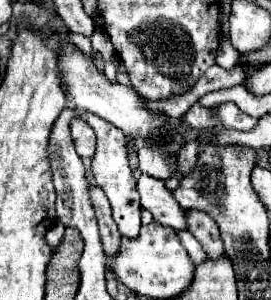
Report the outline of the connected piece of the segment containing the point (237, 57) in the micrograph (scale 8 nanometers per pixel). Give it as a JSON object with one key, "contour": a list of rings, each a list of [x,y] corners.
{"contour":[[[223,25],[221,33],[219,33],[219,49],[217,49],[215,63],[223,69],[233,69],[237,65],[237,61],[241,61],[241,53],[237,53],[237,49],[233,49],[231,41],[225,41],[225,31],[227,31],[227,25]]]}

